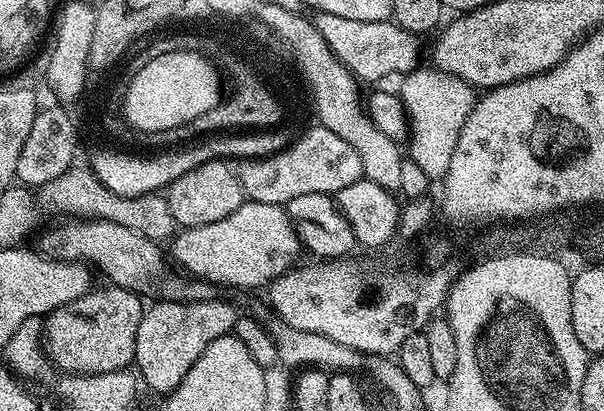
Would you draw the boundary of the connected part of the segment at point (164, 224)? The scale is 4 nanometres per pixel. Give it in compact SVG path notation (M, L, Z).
M74 165L67 169L57 179L41 186L40 193L43 205L50 211L60 212L66 217L119 223L157 243L171 238L176 229L169 203L163 194L147 193L134 197L116 195L108 187L102 186L101 181L85 166Z

